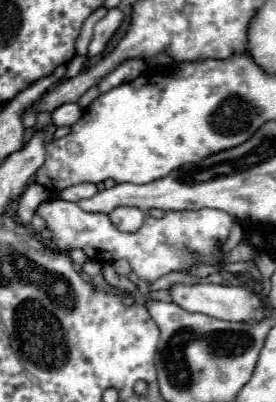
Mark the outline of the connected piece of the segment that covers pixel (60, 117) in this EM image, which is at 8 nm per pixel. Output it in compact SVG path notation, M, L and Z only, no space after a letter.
M66 103L52 113L52 123L56 127L62 127L62 125L70 127L74 125L74 121L78 121L78 117L82 117L82 109L78 107L78 103Z

